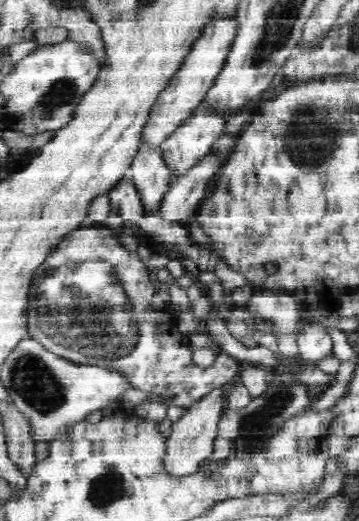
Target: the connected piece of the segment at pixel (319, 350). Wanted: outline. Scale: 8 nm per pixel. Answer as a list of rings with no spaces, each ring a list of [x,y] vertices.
[[[309,320],[306,321],[305,326],[306,329],[303,330],[302,328],[302,333],[296,339],[300,360],[313,366],[321,359],[333,357],[334,346],[327,329]]]

